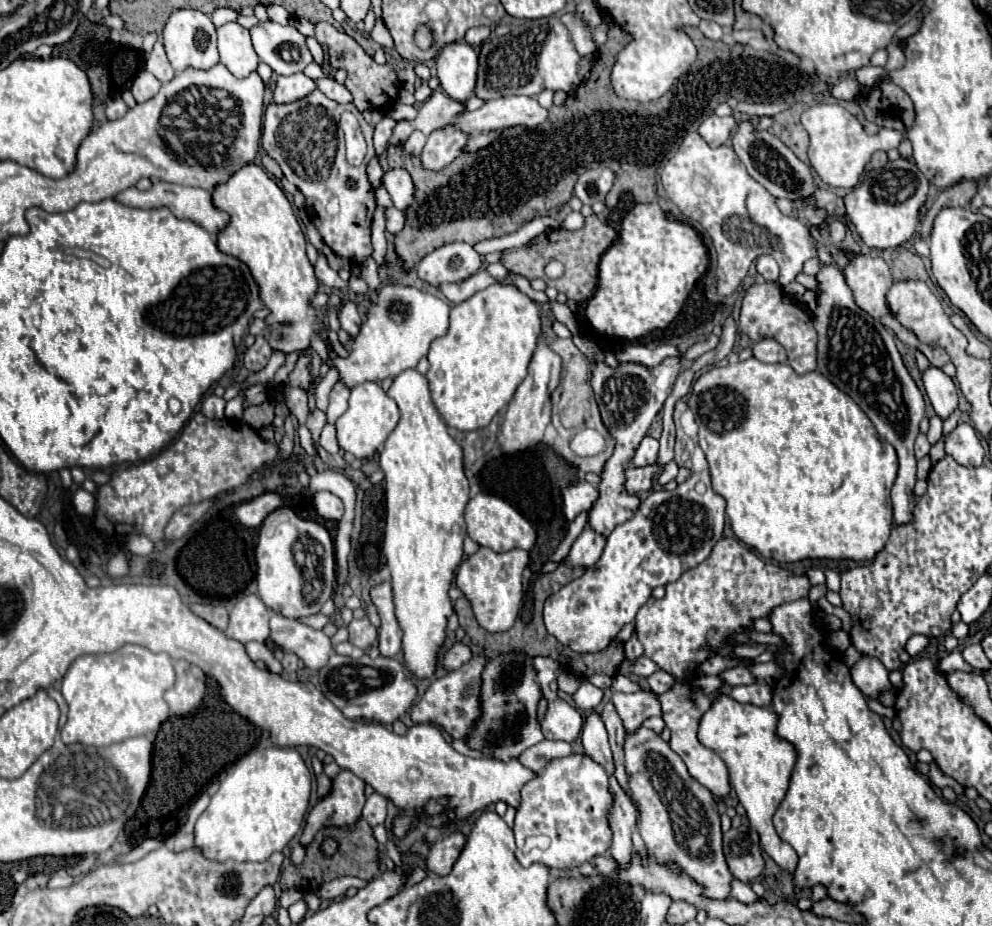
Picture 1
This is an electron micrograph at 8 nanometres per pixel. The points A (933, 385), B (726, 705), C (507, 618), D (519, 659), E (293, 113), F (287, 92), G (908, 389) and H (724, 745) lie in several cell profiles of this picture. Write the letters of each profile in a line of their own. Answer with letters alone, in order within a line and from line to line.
A
B H
C
D
E
F
G

